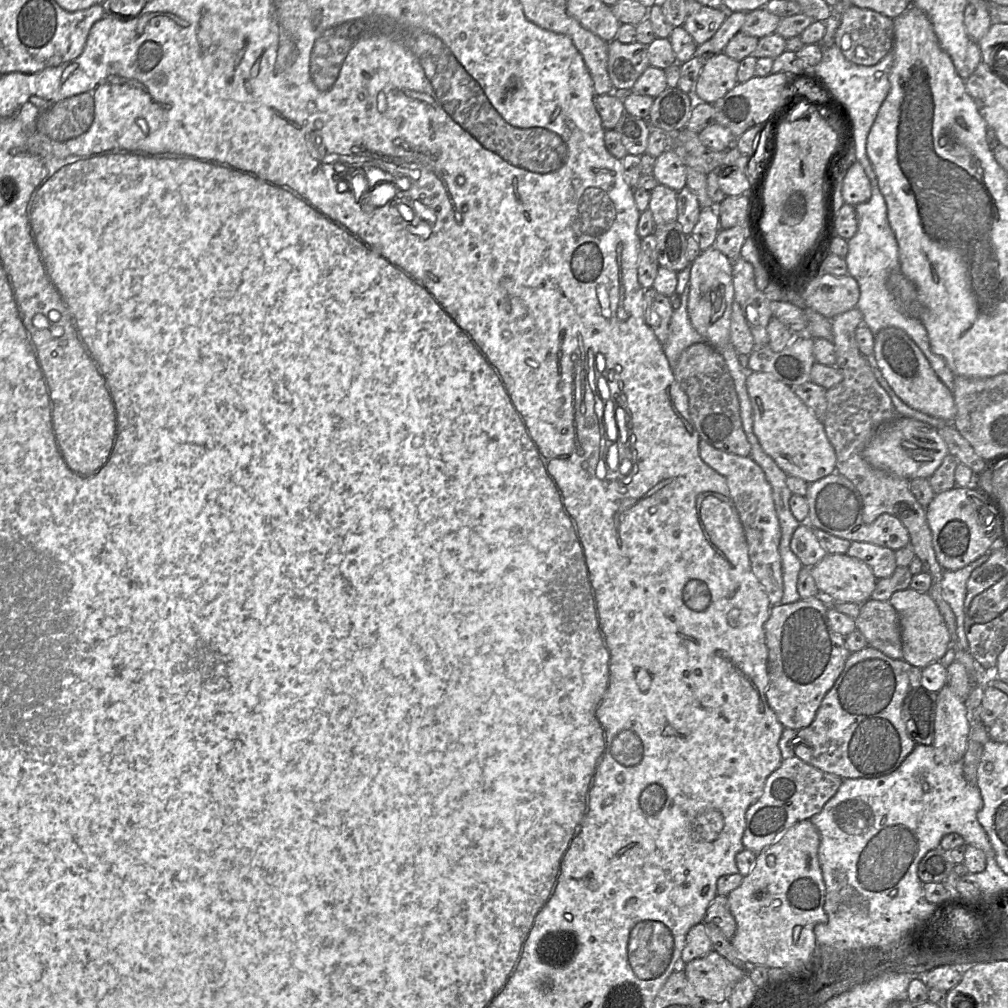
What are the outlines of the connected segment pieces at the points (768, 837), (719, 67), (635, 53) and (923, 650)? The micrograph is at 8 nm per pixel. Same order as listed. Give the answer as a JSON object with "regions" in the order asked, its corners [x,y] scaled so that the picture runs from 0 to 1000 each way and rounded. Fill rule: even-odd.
{"regions":[[[[791,750],[776,753],[774,760],[761,772],[754,791],[740,805],[740,819],[736,830],[738,841],[752,847],[784,820],[813,807],[828,789],[835,775],[832,770],[815,765]]],[[[718,52],[702,58],[688,85],[691,100],[708,103],[732,83],[733,62]]],[[[609,39],[603,43],[603,72],[608,82],[609,91],[623,92],[632,78],[645,65],[643,48],[635,42],[617,43]]],[[[903,582],[888,587],[882,597],[893,614],[896,654],[913,664],[933,656],[943,641],[943,630],[930,599],[922,588],[914,588]]]]}

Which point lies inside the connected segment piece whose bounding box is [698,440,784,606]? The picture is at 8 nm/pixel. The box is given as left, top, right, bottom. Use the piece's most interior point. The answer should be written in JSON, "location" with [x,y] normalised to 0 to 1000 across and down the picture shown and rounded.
{"location":[745,489]}

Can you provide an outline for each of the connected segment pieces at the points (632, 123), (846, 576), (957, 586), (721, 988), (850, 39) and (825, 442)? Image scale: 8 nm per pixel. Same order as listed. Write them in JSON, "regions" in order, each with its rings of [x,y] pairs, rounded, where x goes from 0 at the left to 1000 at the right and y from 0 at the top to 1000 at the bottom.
{"regions":[[[[619,112],[609,127],[625,154],[636,155],[641,152],[646,124],[641,118],[636,118]]],[[[820,550],[804,564],[813,589],[825,597],[854,600],[864,593],[871,575],[859,559],[841,550]]],[[[989,541],[983,542],[983,544],[976,551],[972,552],[967,557],[952,565],[938,565],[936,567],[936,592],[938,596],[942,600],[947,609],[949,634],[951,635],[952,641],[956,646],[962,646],[960,634],[956,623],[956,597],[959,588],[959,577],[965,565],[967,565],[969,563],[973,562],[980,556],[987,543],[989,543]]],[[[709,943],[680,955],[678,962],[693,989],[713,996],[720,995],[729,976],[741,965]]],[[[846,5],[837,12],[828,34],[828,45],[840,60],[850,64],[869,64],[886,49],[886,44],[886,19],[867,10]]],[[[741,369],[739,379],[747,410],[747,428],[755,444],[781,471],[797,475],[802,480],[829,468],[829,450],[822,438],[817,421],[795,398],[787,386],[767,372]]]]}

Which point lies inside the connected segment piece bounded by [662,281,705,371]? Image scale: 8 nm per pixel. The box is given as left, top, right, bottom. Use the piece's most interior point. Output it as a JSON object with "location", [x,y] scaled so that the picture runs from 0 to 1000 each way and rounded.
{"location":[677,331]}

